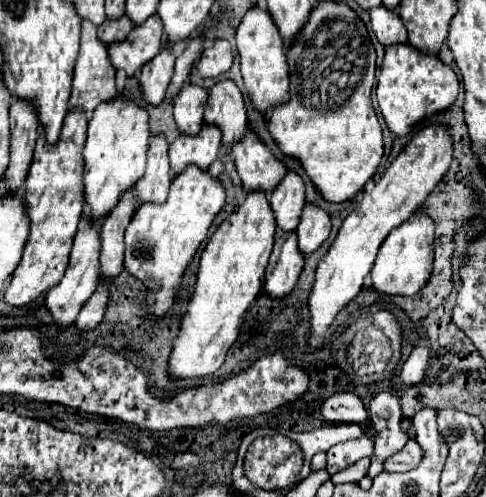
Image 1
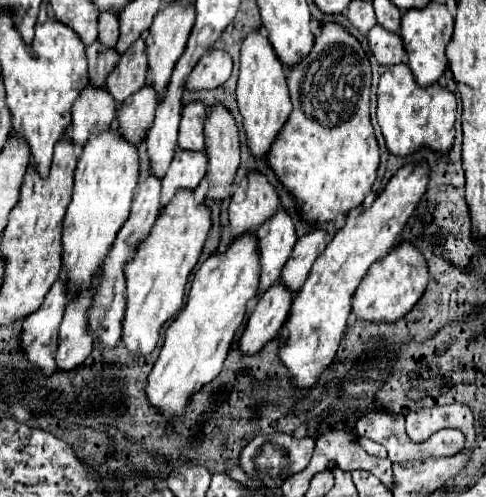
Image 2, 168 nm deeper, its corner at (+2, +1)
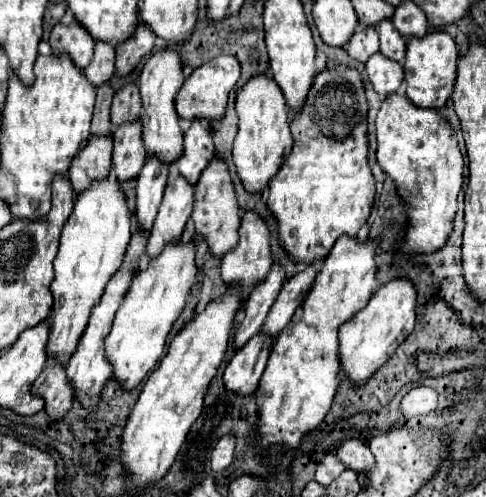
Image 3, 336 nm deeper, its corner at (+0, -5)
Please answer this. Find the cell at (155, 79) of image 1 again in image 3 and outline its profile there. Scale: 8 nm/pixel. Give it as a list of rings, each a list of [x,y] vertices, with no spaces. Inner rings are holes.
[[[139,120],[121,124],[113,132],[113,174],[125,182],[135,178],[147,160],[147,152],[143,150],[143,128],[139,128]]]

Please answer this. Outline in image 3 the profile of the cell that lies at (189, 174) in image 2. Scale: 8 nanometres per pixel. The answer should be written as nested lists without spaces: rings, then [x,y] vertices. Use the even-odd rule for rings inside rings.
[[[171,174],[167,180],[159,214],[155,218],[155,224],[149,236],[147,254],[151,258],[157,256],[169,240],[175,240],[181,236],[185,222],[191,218],[193,200],[195,200],[195,184],[187,184],[183,176],[177,176],[173,180],[173,174]]]

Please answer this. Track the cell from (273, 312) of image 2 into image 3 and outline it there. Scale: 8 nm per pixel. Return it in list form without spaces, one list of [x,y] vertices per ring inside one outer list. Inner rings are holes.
[[[263,332],[255,334],[243,348],[235,352],[233,360],[225,368],[225,386],[239,394],[251,394],[259,384],[271,348],[273,340],[267,340]]]

